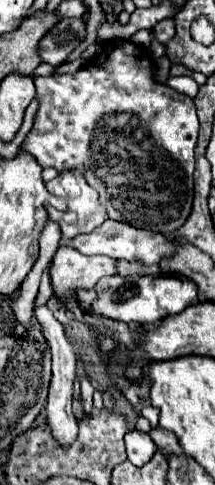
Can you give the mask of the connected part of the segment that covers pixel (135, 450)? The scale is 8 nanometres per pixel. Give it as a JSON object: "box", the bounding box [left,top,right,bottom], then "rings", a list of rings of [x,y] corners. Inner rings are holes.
{"box":[125,429,157,467],"rings":[[[131,429],[125,435],[125,445],[127,445],[127,459],[137,467],[143,467],[145,463],[149,463],[157,451],[151,437],[137,429]]]}

